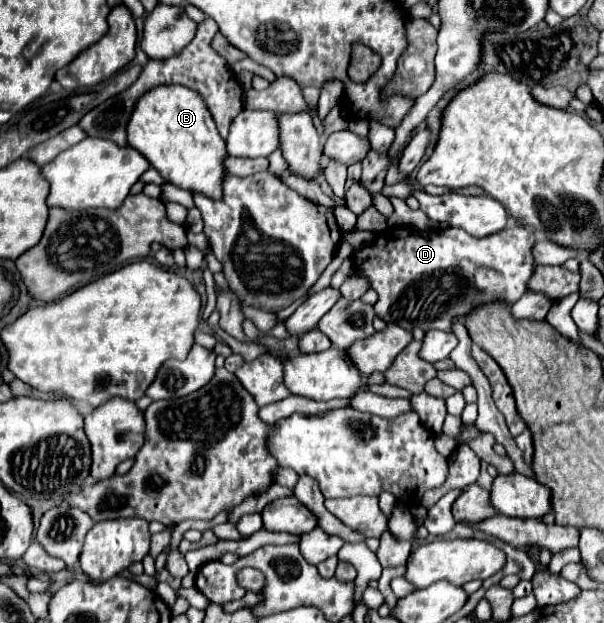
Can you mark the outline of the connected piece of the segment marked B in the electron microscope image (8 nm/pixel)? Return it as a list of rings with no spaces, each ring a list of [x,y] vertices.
[[[158,86],[144,94],[128,122],[128,142],[160,172],[160,176],[182,190],[200,192],[220,200],[222,180],[228,174],[224,160],[228,158],[226,142],[218,134],[216,124],[204,100],[184,86]]]

